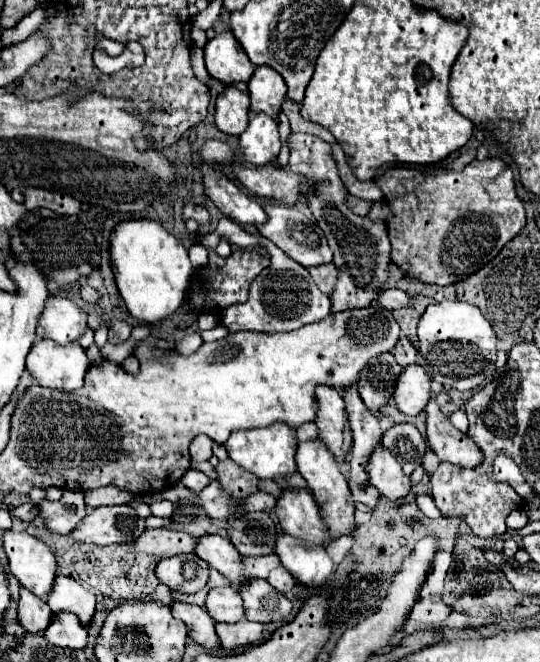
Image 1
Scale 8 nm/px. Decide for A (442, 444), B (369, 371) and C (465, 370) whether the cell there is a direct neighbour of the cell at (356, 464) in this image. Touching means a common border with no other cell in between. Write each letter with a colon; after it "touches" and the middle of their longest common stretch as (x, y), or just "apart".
A: apart
B: touches (362, 400)
C: apart

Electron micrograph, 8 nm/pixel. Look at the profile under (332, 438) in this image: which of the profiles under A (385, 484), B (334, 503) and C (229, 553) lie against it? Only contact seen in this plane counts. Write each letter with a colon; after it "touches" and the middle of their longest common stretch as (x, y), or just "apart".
A: apart
B: touches (329, 450)
C: apart

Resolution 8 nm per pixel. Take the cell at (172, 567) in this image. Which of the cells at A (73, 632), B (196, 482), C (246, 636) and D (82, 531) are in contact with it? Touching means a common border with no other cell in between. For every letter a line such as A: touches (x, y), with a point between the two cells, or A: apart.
A: apart
B: apart
C: apart
D: apart

